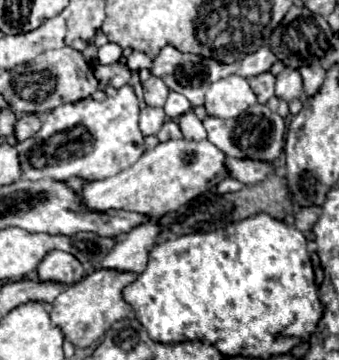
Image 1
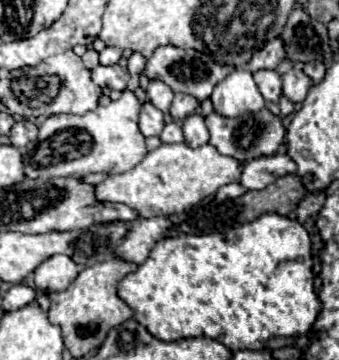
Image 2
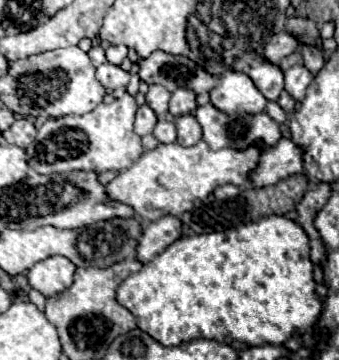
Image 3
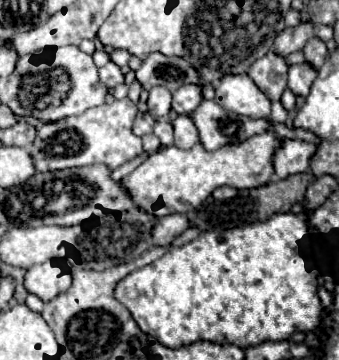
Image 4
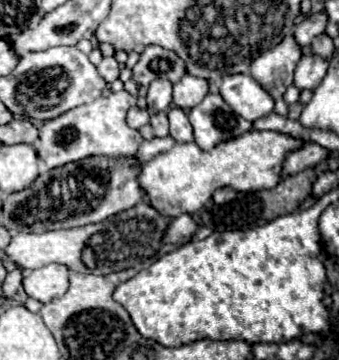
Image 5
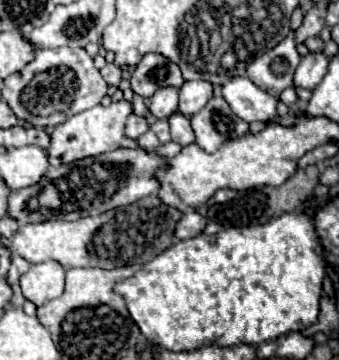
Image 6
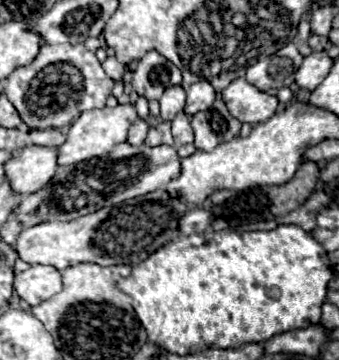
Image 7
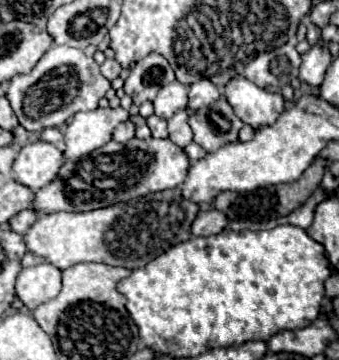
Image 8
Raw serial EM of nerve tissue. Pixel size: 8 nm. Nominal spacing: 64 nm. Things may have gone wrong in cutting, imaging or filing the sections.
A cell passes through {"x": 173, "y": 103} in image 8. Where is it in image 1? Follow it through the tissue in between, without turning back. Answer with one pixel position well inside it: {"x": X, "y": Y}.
{"x": 156, "y": 92}

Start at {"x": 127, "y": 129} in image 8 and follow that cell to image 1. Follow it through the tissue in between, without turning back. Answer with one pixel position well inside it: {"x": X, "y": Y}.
{"x": 151, "y": 118}

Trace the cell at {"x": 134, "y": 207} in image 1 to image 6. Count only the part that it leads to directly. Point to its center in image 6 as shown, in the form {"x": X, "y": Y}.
{"x": 270, "y": 158}

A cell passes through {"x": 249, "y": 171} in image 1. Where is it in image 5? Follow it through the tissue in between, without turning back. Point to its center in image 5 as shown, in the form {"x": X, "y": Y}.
{"x": 310, "y": 155}

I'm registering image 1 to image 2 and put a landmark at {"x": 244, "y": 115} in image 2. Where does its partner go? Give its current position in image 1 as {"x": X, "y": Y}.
{"x": 240, "y": 114}

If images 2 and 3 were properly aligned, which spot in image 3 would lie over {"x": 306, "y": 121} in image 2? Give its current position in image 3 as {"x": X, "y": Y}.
{"x": 307, "y": 120}

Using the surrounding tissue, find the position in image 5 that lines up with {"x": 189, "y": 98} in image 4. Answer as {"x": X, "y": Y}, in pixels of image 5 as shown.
{"x": 187, "y": 92}

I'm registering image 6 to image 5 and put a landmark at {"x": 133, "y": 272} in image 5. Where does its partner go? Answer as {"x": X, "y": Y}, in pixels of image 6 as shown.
{"x": 133, "y": 268}

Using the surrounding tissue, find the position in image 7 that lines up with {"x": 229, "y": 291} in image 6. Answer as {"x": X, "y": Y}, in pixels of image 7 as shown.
{"x": 229, "y": 291}

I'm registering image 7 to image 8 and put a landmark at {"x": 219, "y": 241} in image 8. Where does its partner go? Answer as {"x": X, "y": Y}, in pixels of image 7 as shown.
{"x": 217, "y": 240}

